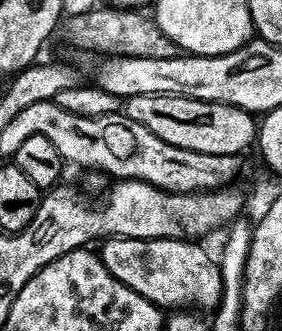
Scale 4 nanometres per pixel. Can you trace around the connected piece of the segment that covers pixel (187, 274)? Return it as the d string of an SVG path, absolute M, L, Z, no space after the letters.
M105 239L102 240L97 254L99 260L121 281L121 285L129 285L141 297L145 297L150 303L155 304L160 309L183 309L187 303L196 303L199 307L214 309L219 305L219 298L223 296L223 282L219 272L219 264L209 252L203 248L204 244L199 241L189 239Z

